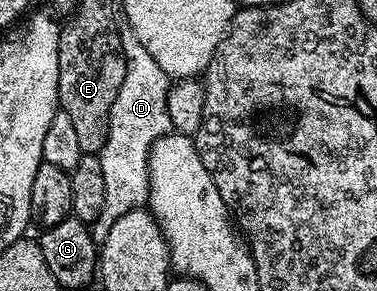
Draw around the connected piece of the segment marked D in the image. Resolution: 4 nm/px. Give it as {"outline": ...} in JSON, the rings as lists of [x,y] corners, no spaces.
{"outline":[[[120,28],[125,63],[125,79],[121,82],[121,91],[117,91],[117,99],[113,99],[113,107],[109,115],[109,135],[105,147],[97,155],[101,159],[101,172],[105,178],[105,207],[101,207],[101,215],[90,226],[96,242],[101,243],[105,235],[109,235],[109,227],[121,219],[121,215],[129,215],[129,211],[142,209],[147,205],[149,187],[149,155],[153,143],[165,134],[172,132],[169,119],[167,96],[173,84],[172,78],[157,67],[153,55],[141,47],[137,35],[129,28]]]}

